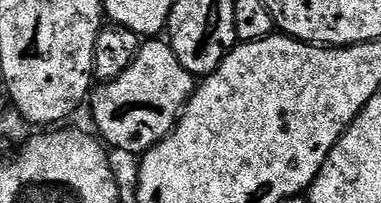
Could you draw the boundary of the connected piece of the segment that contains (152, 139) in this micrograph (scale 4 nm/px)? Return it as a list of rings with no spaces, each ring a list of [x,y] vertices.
[[[148,39],[141,44],[134,63],[130,63],[126,71],[118,74],[113,81],[103,82],[99,88],[90,97],[95,132],[102,138],[103,144],[113,150],[143,155],[171,133],[180,120],[185,105],[192,97],[194,75],[178,63],[167,40]]]

